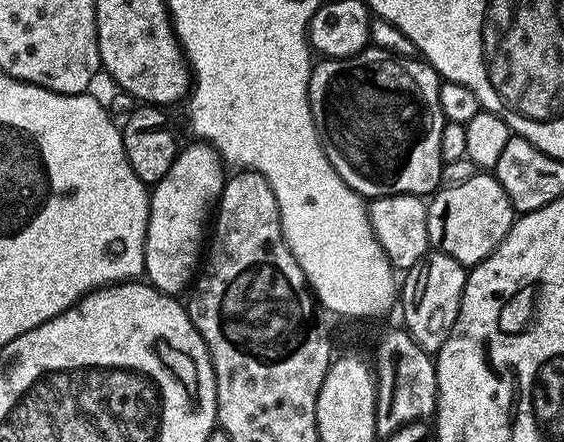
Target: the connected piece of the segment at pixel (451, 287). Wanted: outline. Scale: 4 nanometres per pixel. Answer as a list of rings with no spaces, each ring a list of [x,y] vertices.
[[[429,251],[414,267],[403,274],[398,289],[398,309],[404,312],[403,328],[413,337],[414,343],[428,354],[440,352],[448,333],[458,319],[458,307],[462,303],[462,291],[468,278],[466,267],[450,255]]]

